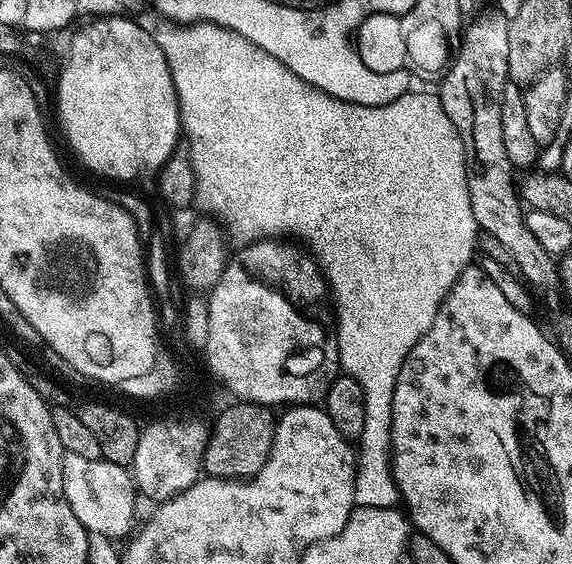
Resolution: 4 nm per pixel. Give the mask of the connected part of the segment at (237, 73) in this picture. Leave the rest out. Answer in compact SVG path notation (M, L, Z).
M204 22L188 24L183 28L175 28L170 24L165 27L165 30L156 30L154 35L162 52L165 53L173 76L173 84L176 86L182 130L186 135L188 151L194 164L197 199L201 203L204 201L213 210L209 211L222 219L227 233L233 239L236 237L244 242L252 242L255 238L263 240L273 236L293 236L306 244L312 257L324 271L331 297L334 299L337 325L336 347L340 349L340 364L347 377L358 380L358 384L362 384L366 404L364 430L358 439L354 503L362 508L390 509L395 507L401 501L400 490L392 475L392 409L394 408L396 381L406 356L414 348L414 344L422 340L430 324L434 324L434 316L438 316L444 298L451 292L458 276L462 276L464 267L473 261L472 253L476 254L478 250L478 237L476 238L478 227L474 220L474 212L470 212L470 192L466 188L466 164L462 152L462 140L454 124L450 124L450 116L446 116L439 97L435 93L409 92L403 94L398 100L381 106L363 106L353 102L344 102L340 98L331 98L328 94L308 85L298 75L283 66L277 58L270 56L265 50L258 48L250 40L246 40L233 30L225 29L224 26Z

